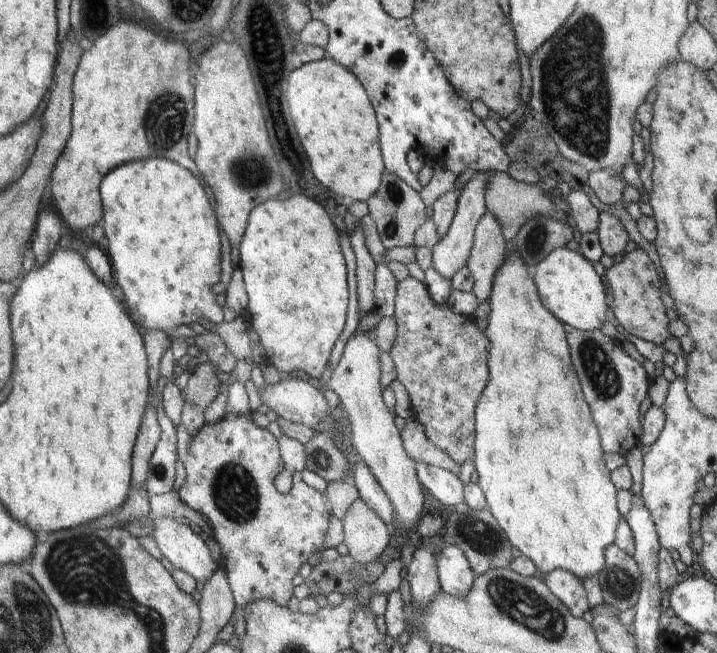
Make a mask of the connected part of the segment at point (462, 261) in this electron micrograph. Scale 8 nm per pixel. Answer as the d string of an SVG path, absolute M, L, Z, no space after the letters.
M488 172L478 173L476 178L472 178L463 187L461 192L459 192L456 214L448 232L431 248L433 267L444 278L451 280L454 273L458 272L458 269L467 266L467 260L473 247L475 228L487 211L485 207L485 186L487 185L488 178Z

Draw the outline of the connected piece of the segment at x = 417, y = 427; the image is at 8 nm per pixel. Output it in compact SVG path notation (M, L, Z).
M414 417L406 419L406 427L401 431L401 437L405 451L415 462L440 467L459 476L461 465L454 462L444 450L438 448L426 436L424 427Z

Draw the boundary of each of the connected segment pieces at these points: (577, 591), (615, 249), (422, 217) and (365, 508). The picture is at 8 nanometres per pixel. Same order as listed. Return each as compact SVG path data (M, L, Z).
M554 569L541 578L576 618L582 618L586 610L592 609L586 589L576 575L567 570Z
M600 213L597 230L604 255L614 258L625 251L629 234L616 216L610 213Z
M384 171L379 189L367 200L369 215L376 225L386 250L394 247L412 247L418 228L426 222L429 210L420 193L412 189L394 173Z
M360 497L346 511L343 522L343 543L349 550L349 555L359 563L378 561L392 532L387 525Z

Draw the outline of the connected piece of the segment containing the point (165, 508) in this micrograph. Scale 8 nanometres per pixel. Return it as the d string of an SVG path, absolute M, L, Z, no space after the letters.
M170 490L164 494L154 494L149 497L149 517L154 519L166 518L188 518L191 522L201 527L201 531L209 536L212 535L212 524L207 516L188 506L180 500L179 493Z

